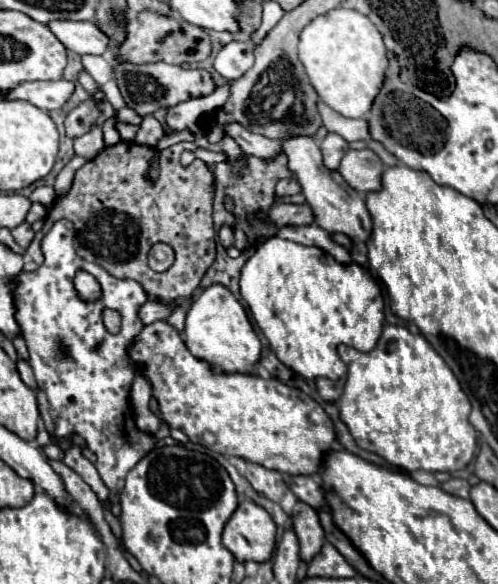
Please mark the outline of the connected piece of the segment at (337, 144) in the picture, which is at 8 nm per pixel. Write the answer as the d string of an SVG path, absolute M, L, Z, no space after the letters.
M329 133L323 143L321 143L321 153L323 153L323 165L331 171L339 169L339 163L341 163L341 157L347 153L349 145L343 137L335 135L335 133Z

